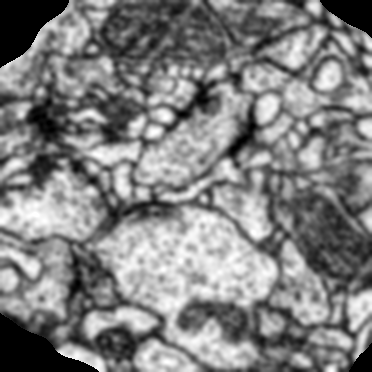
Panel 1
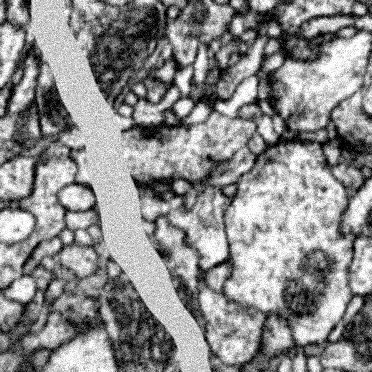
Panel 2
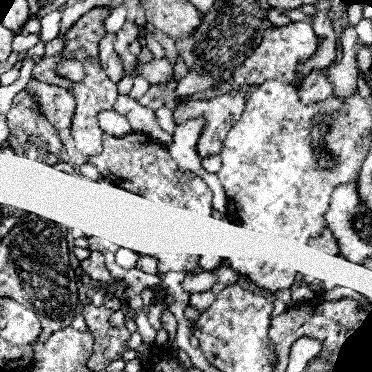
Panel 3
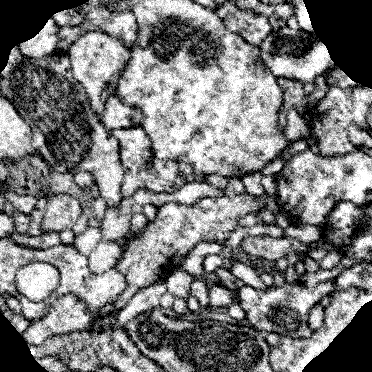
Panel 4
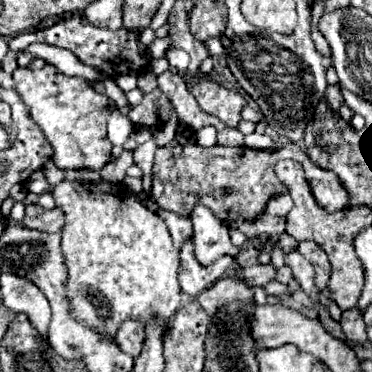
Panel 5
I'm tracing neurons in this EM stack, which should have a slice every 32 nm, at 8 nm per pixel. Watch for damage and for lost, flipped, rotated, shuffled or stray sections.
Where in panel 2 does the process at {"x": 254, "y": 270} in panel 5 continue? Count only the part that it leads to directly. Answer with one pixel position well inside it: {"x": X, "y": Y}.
{"x": 82, "y": 260}

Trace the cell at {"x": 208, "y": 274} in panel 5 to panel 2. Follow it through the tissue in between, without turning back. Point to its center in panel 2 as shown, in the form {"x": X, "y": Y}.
{"x": 204, "y": 223}

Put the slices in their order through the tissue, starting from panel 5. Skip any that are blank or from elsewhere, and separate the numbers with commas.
5, 3, 1, 2, 4

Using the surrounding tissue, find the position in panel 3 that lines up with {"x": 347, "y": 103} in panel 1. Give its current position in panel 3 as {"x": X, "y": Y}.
{"x": 92, "y": 47}

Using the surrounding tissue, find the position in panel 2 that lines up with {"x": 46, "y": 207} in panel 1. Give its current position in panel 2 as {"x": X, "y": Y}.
{"x": 320, "y": 80}

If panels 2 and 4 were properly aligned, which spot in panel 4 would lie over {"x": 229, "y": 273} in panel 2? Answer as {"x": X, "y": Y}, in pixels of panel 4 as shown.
{"x": 128, "y": 110}

